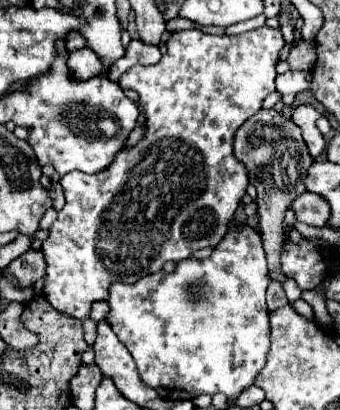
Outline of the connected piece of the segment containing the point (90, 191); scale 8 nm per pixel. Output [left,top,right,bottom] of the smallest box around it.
[41,25,283,321]

